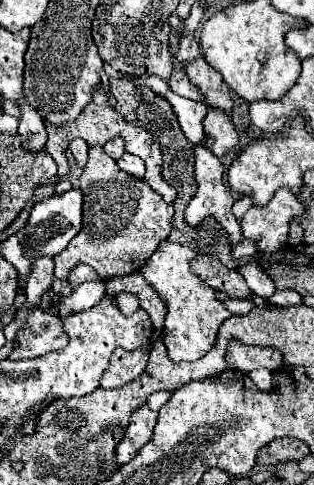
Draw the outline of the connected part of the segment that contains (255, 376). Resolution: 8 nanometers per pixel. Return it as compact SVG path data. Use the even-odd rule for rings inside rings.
M257 369L257 371L251 371L249 373L251 381L263 391L263 389L271 389L273 385L273 377L271 377L271 371L269 369Z

